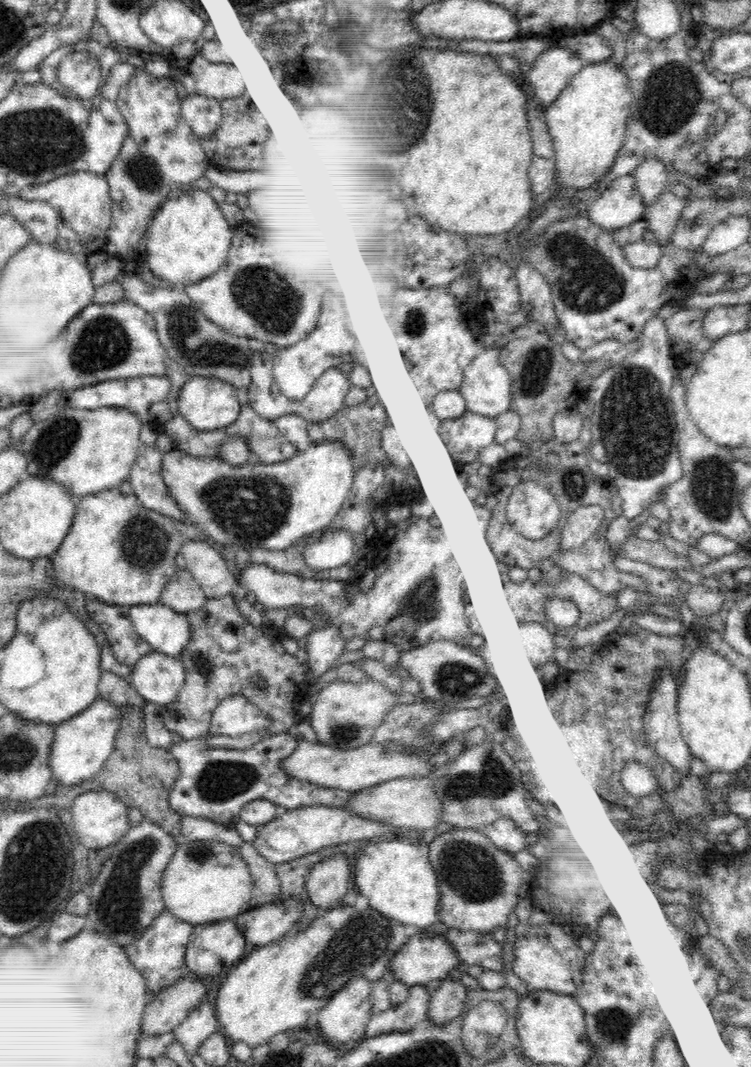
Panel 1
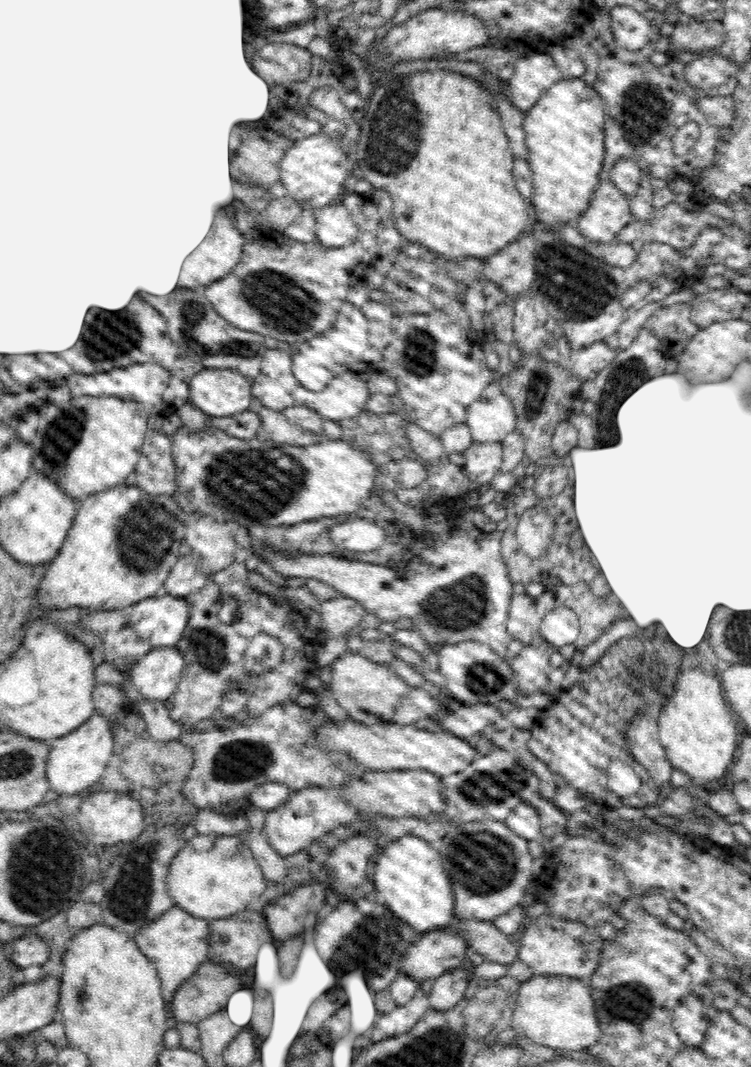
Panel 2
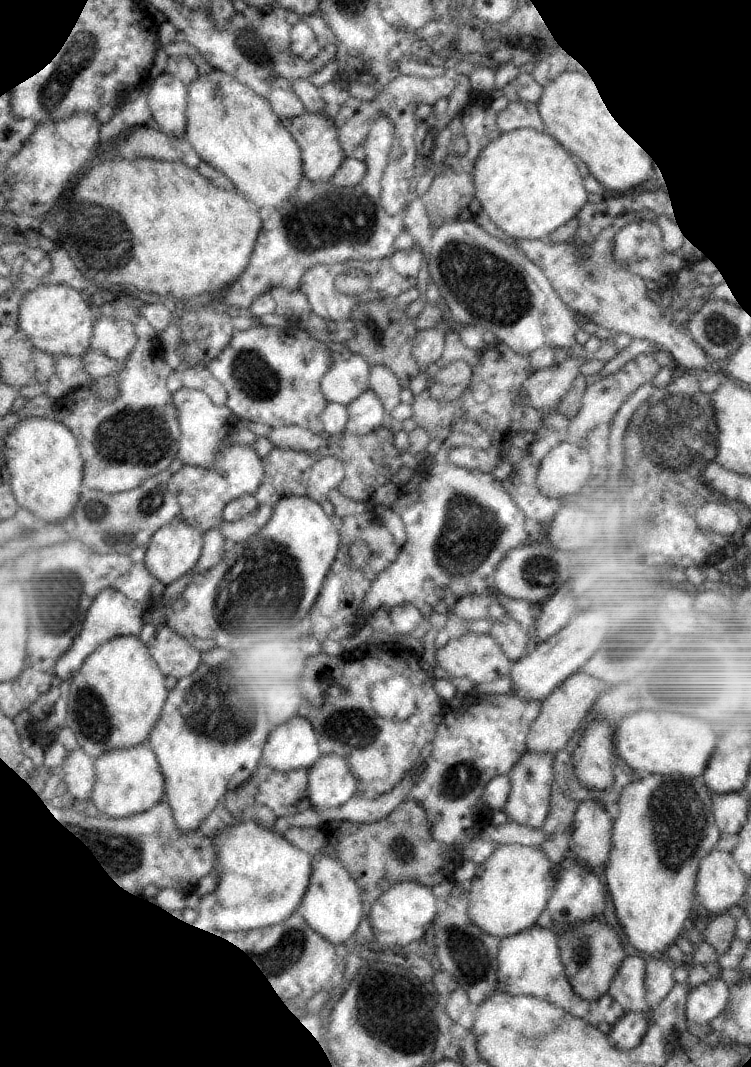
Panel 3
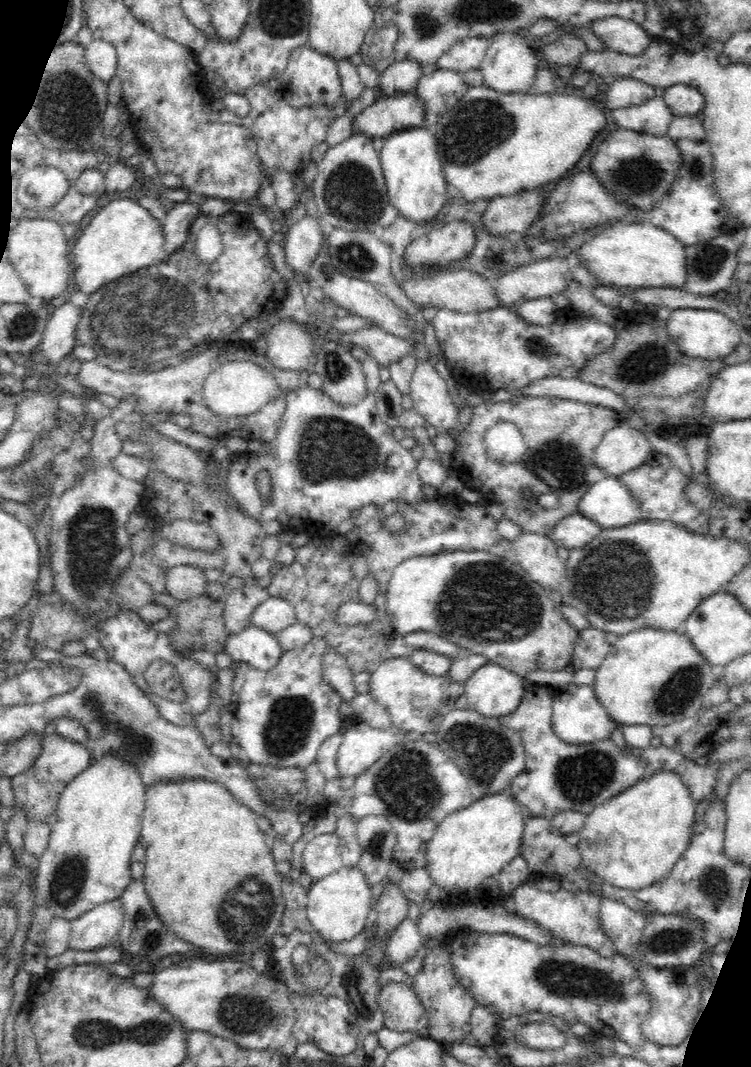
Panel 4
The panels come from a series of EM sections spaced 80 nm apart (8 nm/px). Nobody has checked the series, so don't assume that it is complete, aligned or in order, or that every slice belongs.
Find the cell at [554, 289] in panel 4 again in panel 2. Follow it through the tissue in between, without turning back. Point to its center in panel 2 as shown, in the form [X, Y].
[308, 816]

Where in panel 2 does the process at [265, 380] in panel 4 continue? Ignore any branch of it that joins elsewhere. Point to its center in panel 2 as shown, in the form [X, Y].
[560, 626]

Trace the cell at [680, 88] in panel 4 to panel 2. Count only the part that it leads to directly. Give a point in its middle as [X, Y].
[180, 1065]

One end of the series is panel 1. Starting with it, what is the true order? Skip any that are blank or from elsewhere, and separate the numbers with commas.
1, 2, 3, 4

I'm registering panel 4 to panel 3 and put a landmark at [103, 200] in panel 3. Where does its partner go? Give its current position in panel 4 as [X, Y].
[215, 932]

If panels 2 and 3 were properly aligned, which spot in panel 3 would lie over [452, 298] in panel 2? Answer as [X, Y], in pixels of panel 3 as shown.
[241, 315]

